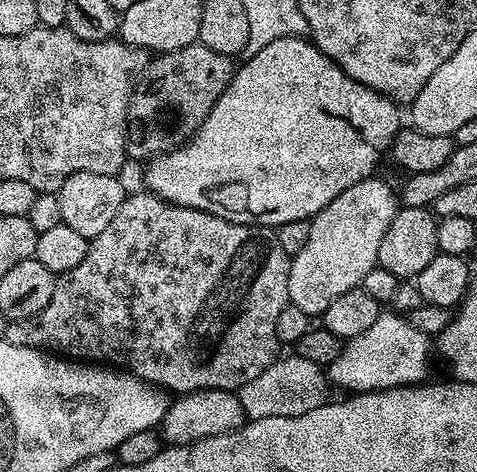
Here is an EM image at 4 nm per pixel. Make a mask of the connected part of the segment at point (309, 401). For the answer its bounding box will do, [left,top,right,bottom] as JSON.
[236,354,330,420]

